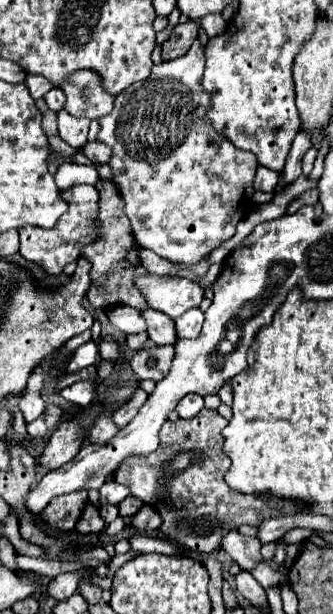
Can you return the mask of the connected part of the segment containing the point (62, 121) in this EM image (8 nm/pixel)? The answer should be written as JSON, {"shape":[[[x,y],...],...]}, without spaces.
{"shape":[[[65,110],[57,112],[57,130],[59,130],[59,136],[61,136],[61,140],[65,140],[75,150],[81,150],[85,146],[89,122],[91,120],[87,120],[87,118],[73,118]]]}

